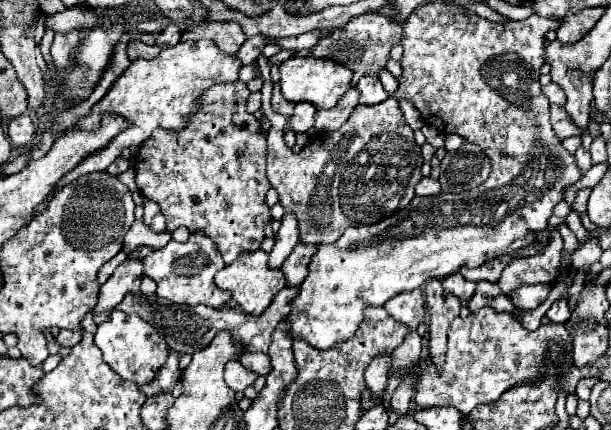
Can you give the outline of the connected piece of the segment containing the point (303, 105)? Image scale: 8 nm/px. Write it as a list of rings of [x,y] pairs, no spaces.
[[[299,102],[295,106],[295,114],[289,120],[289,128],[295,132],[307,132],[315,124],[315,112],[317,108],[311,102]]]

